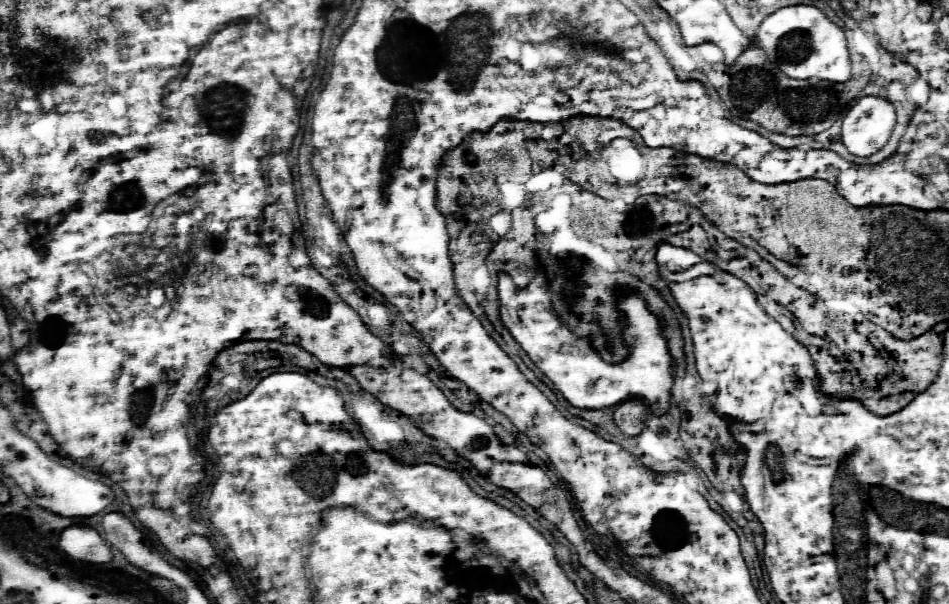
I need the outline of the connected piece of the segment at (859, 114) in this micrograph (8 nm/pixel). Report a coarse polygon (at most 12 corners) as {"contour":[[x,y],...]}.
{"contour":[[876,96],[845,114],[841,141],[855,156],[885,146],[895,108]]}

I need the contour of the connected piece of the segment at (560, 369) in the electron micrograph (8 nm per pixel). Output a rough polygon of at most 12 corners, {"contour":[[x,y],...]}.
{"contour":[[499,272],[499,318],[571,406],[641,434],[669,410],[673,366],[639,294],[631,354],[605,364],[559,322],[541,272]]}

